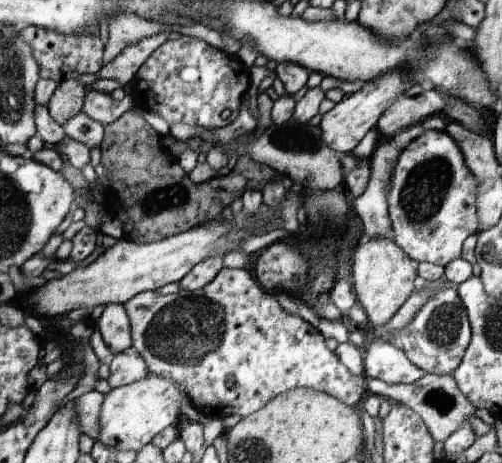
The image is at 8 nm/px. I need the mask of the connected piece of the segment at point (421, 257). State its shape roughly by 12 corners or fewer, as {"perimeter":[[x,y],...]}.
{"perimeter":[[453,138],[401,151],[387,205],[397,245],[446,266],[479,229],[479,181]]}

